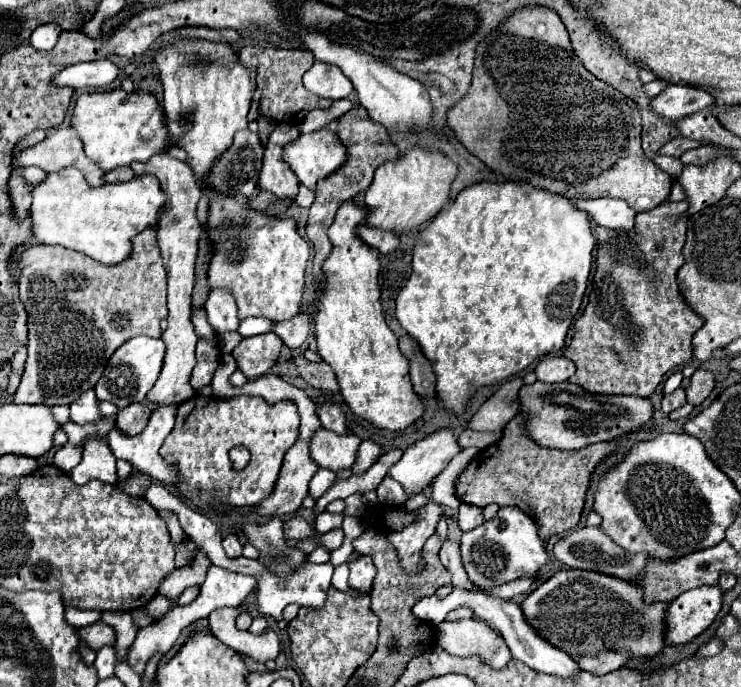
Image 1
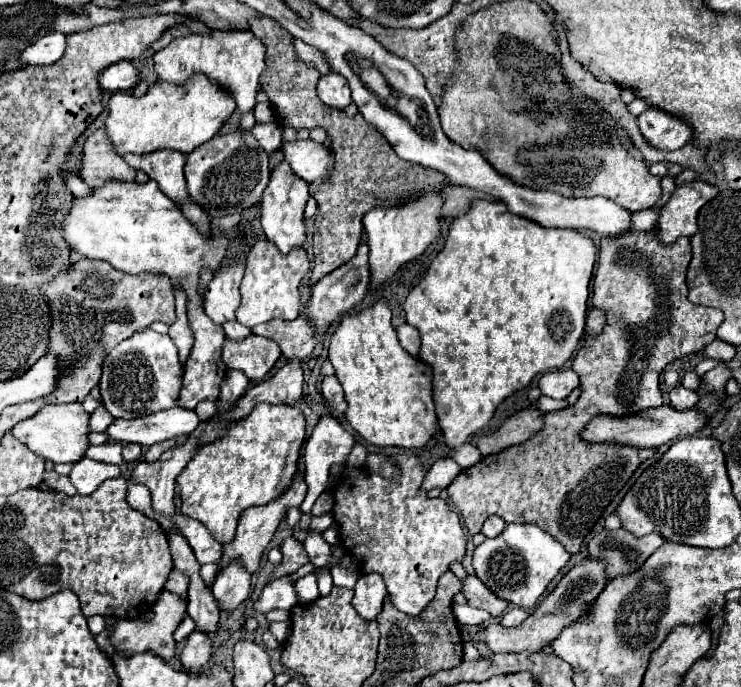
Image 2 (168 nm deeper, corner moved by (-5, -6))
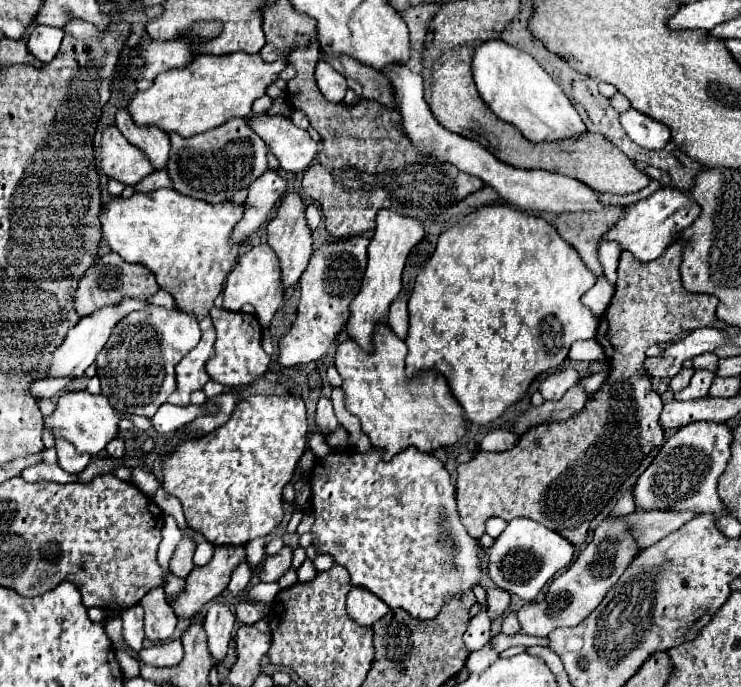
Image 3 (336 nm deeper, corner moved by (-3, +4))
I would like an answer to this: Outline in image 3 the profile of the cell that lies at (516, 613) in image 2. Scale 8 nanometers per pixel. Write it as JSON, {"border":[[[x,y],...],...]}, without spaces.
{"border":[[[507,612],[507,614],[503,616],[501,632],[503,632],[505,636],[515,636],[515,634],[519,632],[519,620],[517,620],[515,614],[509,614],[509,612]]]}

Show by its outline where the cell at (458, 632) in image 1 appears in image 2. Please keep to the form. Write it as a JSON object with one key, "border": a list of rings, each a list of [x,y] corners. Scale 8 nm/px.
{"border":[[[585,558],[579,564],[575,564],[559,580],[555,590],[529,616],[529,620],[525,620],[525,624],[521,624],[521,628],[505,628],[501,624],[487,624],[487,626],[481,626],[477,636],[481,638],[481,642],[491,652],[525,652],[525,650],[527,652],[539,652],[541,646],[545,646],[547,642],[555,640],[565,626],[569,626],[571,622],[575,622],[583,614],[583,604],[585,602],[593,602],[599,596],[599,592],[605,588],[605,584],[607,584],[605,564]]]}

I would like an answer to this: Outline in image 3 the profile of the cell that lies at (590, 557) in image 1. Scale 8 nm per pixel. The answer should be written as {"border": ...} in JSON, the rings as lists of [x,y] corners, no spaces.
{"border":[[[653,510],[653,512],[633,512],[627,516],[627,522],[633,524],[633,536],[641,548],[647,548],[667,534],[679,530],[683,524],[699,516],[697,510]]]}

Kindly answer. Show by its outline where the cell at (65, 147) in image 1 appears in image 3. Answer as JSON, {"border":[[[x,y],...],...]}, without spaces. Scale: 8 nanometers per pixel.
{"border":[[[107,126],[103,130],[101,166],[109,178],[123,184],[137,184],[155,170],[149,158],[139,148],[129,144],[117,126]]]}

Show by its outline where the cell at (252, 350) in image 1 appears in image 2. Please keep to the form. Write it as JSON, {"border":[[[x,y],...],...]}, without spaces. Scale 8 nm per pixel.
{"border":[[[251,334],[241,342],[231,342],[227,338],[223,348],[223,360],[227,368],[241,370],[251,382],[261,382],[275,366],[279,356],[279,346],[273,340],[257,334]]]}

